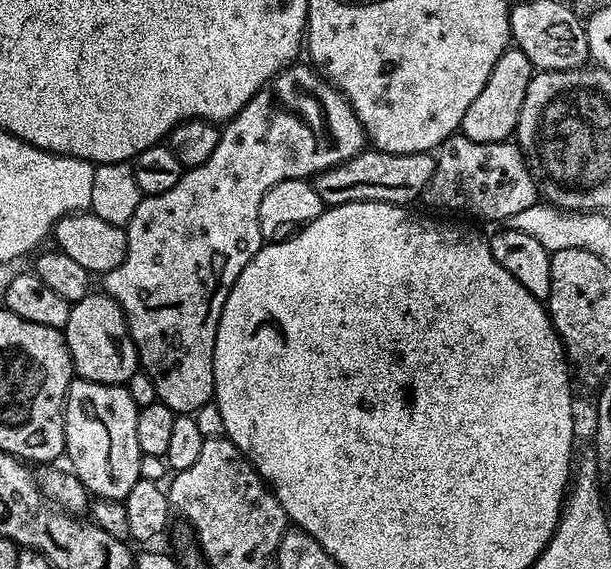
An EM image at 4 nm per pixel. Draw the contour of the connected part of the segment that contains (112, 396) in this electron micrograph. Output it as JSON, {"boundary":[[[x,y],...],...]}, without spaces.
{"boundary":[[[75,377],[66,393],[66,453],[70,458],[69,469],[86,485],[87,491],[95,499],[123,501],[128,492],[132,492],[132,484],[140,477],[140,460],[143,452],[136,441],[136,416],[139,406],[132,400],[129,389],[125,385],[96,384],[92,380]]]}

